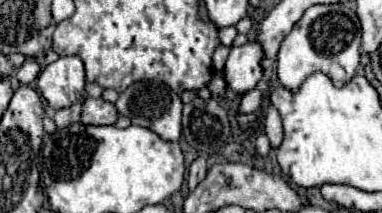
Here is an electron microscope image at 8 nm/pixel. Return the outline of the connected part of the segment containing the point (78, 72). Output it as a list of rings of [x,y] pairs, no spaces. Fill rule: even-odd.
[[[78,56],[58,58],[56,62],[48,64],[38,76],[38,88],[42,92],[42,98],[54,110],[82,102],[86,96],[84,84],[84,64]]]

